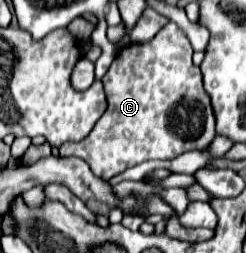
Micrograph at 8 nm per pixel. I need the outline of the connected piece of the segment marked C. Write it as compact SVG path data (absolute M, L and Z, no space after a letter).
M166 24L150 42L130 44L118 50L110 70L104 74L102 84L106 92L108 108L100 116L92 134L82 142L64 142L60 146L60 156L78 156L88 162L92 172L104 180L122 174L124 170L146 162L146 160L170 160L188 150L206 148L216 132L214 132L214 114L210 106L210 96L202 86L200 68L192 64L192 46L186 34L174 24Z

